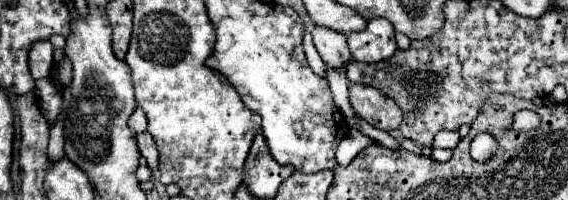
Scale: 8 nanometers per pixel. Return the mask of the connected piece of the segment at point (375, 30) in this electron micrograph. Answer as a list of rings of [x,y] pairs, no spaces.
[[[374,18],[362,32],[350,32],[346,38],[356,62],[382,62],[396,52],[394,28],[386,18]]]

